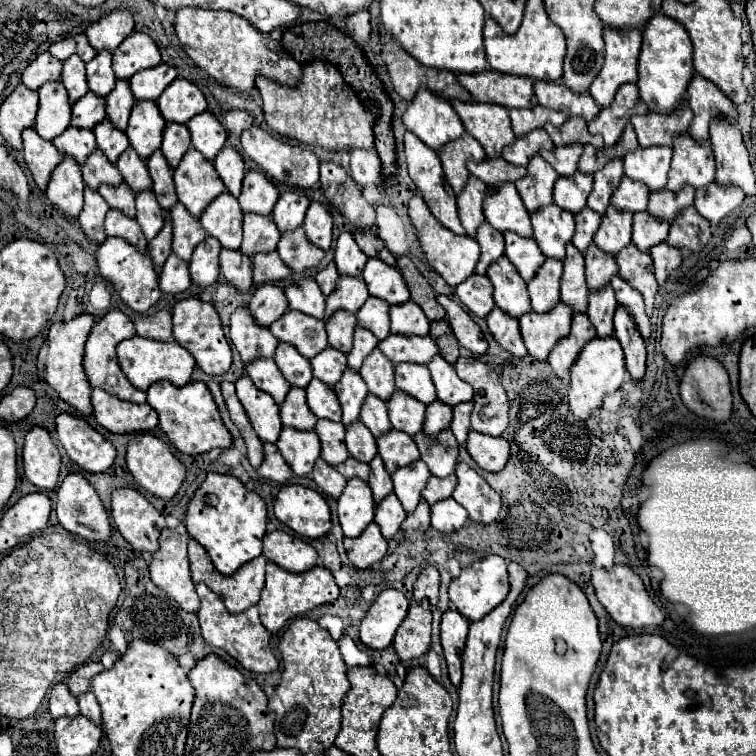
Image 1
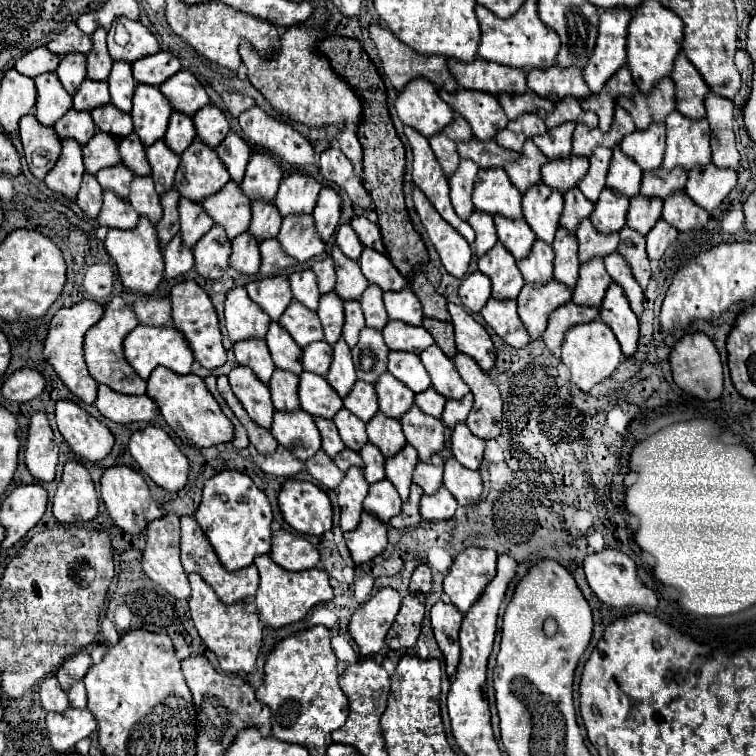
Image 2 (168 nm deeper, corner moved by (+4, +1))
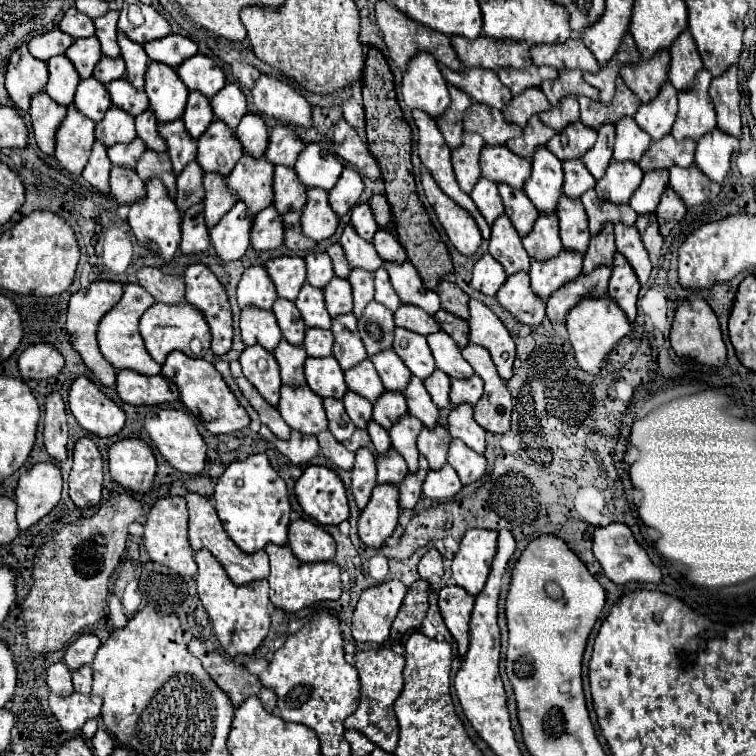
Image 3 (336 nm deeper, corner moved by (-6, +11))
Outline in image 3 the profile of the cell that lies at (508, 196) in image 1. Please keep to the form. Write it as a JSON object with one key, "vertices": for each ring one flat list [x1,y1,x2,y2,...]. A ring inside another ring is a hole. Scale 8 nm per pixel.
{"vertices":[[484,146,480,168,482,176,496,184,524,188,524,182,530,178,532,162,522,156,514,156,506,146]]}

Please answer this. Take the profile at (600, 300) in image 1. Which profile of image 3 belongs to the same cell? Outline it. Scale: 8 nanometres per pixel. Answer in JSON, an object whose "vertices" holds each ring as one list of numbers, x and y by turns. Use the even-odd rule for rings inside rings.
{"vertices":[[604,228,598,236,594,236,590,240,590,248,588,248,586,256,584,256,584,270,582,270,582,274,590,274,598,266,610,266,612,268,614,252,616,252,614,230,612,228]]}

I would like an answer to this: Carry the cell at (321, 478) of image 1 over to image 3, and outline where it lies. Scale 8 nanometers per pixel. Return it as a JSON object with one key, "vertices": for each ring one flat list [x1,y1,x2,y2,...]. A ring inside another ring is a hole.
{"vertices":[[326,430,326,432,320,432,318,436,318,444,320,444,320,450,322,454,338,468,342,470,352,470,354,466,354,454,348,452,338,440,334,440,334,436]]}

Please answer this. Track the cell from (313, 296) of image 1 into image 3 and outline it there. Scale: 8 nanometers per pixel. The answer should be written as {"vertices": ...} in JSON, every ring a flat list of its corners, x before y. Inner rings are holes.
{"vertices":[[310,252,304,260,306,260,306,268,308,268,308,278,306,278,308,284,312,284,316,288,324,288,334,278,332,262,326,252]]}

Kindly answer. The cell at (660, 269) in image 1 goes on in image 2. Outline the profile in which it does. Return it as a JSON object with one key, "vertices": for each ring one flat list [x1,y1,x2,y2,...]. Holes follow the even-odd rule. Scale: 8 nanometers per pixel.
{"vertices":[[662,218,652,226,652,230,646,236,646,250,650,260,660,260,664,250,676,240,678,230,674,226,668,226,668,222,664,222]]}

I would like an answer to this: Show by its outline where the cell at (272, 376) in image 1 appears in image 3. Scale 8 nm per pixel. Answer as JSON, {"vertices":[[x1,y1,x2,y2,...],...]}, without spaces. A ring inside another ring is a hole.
{"vertices":[[244,308,242,310,240,330,242,330,242,340,246,346,260,344,268,352,274,352,278,342,282,340,274,314,262,312,260,308]]}

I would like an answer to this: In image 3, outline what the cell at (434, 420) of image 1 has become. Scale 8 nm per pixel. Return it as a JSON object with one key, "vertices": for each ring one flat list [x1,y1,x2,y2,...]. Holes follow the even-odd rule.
{"vertices":[[436,370,430,378,426,378,424,386,430,392,430,396,438,408,450,406,450,400,448,400,450,398,450,378,442,370]]}

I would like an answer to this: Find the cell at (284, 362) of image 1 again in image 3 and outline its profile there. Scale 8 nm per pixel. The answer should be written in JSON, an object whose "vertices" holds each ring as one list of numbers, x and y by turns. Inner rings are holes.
{"vertices":[[278,298,274,302,274,308,272,308,276,320,278,320,278,326,282,330,282,336,294,344,294,346,300,346,304,342,304,332,306,332,306,326,302,324,302,316,298,316,298,308,294,306,294,302,288,302,288,300,282,300]]}

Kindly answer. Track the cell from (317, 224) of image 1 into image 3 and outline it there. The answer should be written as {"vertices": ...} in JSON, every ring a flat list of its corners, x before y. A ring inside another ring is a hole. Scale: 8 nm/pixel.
{"vertices":[[344,168,336,186,328,192,328,200,330,200,332,210,338,216,344,216,346,212,350,212,356,206,362,190,364,190,364,182,362,182,360,174,352,168]]}

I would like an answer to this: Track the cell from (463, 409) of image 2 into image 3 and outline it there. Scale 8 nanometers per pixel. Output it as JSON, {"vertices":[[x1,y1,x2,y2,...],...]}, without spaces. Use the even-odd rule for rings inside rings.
{"vertices":[[472,376,468,380,452,380,450,402,452,406,458,406,458,404,474,406,480,400,482,392,484,392,484,384,480,376]]}

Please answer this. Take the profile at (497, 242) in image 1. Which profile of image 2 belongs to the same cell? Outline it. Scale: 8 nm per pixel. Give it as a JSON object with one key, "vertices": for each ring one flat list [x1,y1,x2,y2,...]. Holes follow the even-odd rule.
{"vertices":[[474,210,472,216,468,216,468,224,474,228,476,232,476,256,480,258,484,252,488,252,494,244,496,244,496,228,494,228,494,220,490,214,480,214,480,210]]}

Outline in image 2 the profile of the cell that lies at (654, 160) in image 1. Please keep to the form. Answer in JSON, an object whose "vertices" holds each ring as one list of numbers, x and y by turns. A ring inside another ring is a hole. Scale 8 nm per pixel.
{"vertices":[[648,126,648,130,634,130,620,142,624,154,628,154,644,172,654,170,664,158,666,126]]}

